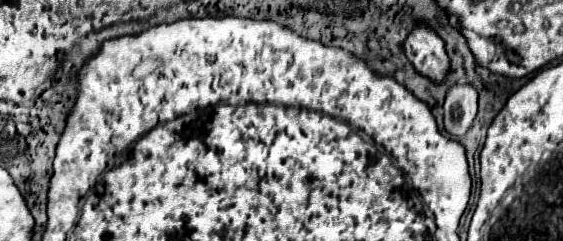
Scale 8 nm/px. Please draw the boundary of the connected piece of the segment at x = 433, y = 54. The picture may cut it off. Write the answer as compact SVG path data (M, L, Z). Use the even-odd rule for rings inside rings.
M416 25L416 27L412 29L412 33L408 35L404 47L406 47L406 57L410 59L410 63L416 67L416 71L418 71L420 75L428 77L428 79L434 81L434 83L444 83L444 81L446 81L446 77L448 77L448 73L450 73L450 59L448 59L446 51L444 51L444 41L442 41L430 27L426 27L426 25Z

